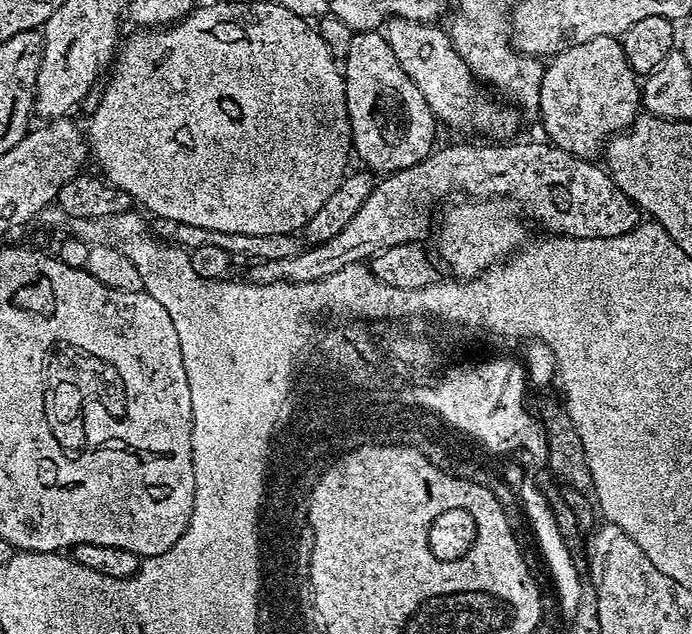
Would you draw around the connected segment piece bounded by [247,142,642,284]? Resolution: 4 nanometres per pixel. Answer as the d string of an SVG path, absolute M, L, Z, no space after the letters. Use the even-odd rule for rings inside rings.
M514 142L488 143L492 144L452 144L449 146L449 148L437 147L422 162L418 162L414 166L410 166L401 172L393 172L385 175L383 179L381 179L384 181L382 181L381 184L379 181L379 183L373 187L370 198L366 198L366 202L362 202L362 207L358 209L358 214L354 214L354 218L350 218L350 222L346 226L346 230L342 230L339 234L334 234L334 238L330 238L326 242L305 247L303 250L295 252L293 256L287 256L286 258L274 258L273 260L261 260L253 263L251 265L253 268L249 270L247 279L254 284L273 284L274 282L297 284L298 282L312 282L314 280L326 278L330 274L334 274L338 270L342 270L348 264L358 264L367 261L369 258L375 256L377 253L380 253L385 248L398 246L402 243L415 244L423 241L424 239L422 238L424 236L424 231L426 231L428 228L428 215L431 214L432 207L435 206L436 200L446 199L451 192L464 192L460 194L463 194L468 198L501 198L500 196L509 196L514 203L520 204L521 210L519 209L519 211L523 213L523 215L527 217L529 221L531 221L530 219L537 220L537 222L540 223L546 231L548 231L545 233L551 234L552 236L569 236L570 238L614 238L615 236L621 236L630 230L634 230L634 226L641 223L642 213L640 209L637 208L635 202L631 200L629 196L622 194L622 190L613 182L610 173L601 167L601 165L599 168L599 163L578 158L566 150L556 148L550 142L543 142L544 144L510 144Z

